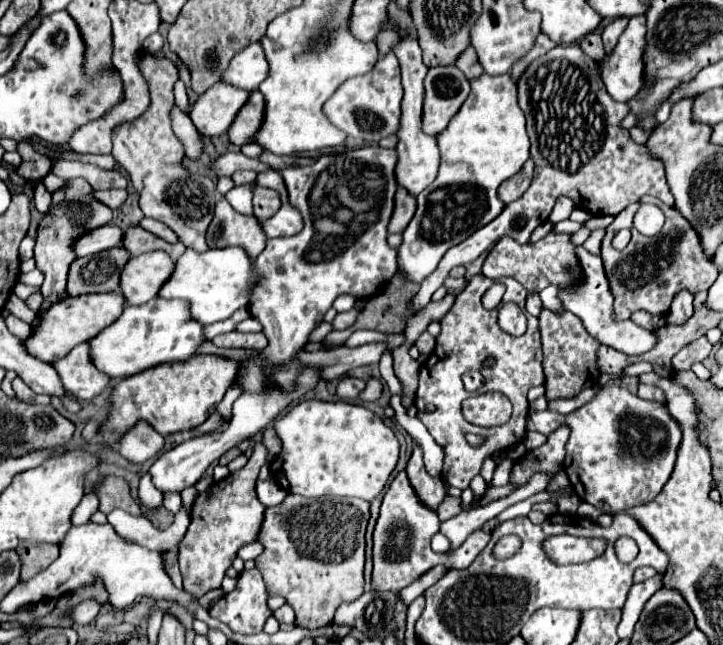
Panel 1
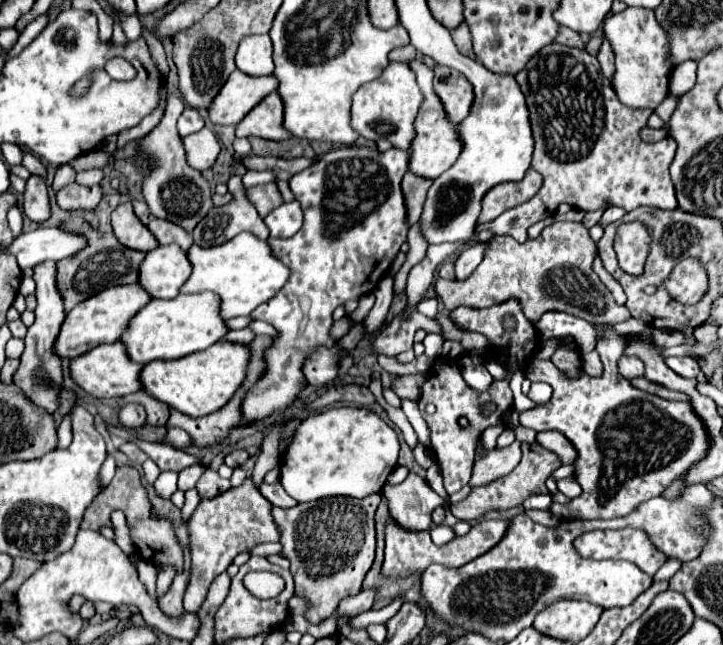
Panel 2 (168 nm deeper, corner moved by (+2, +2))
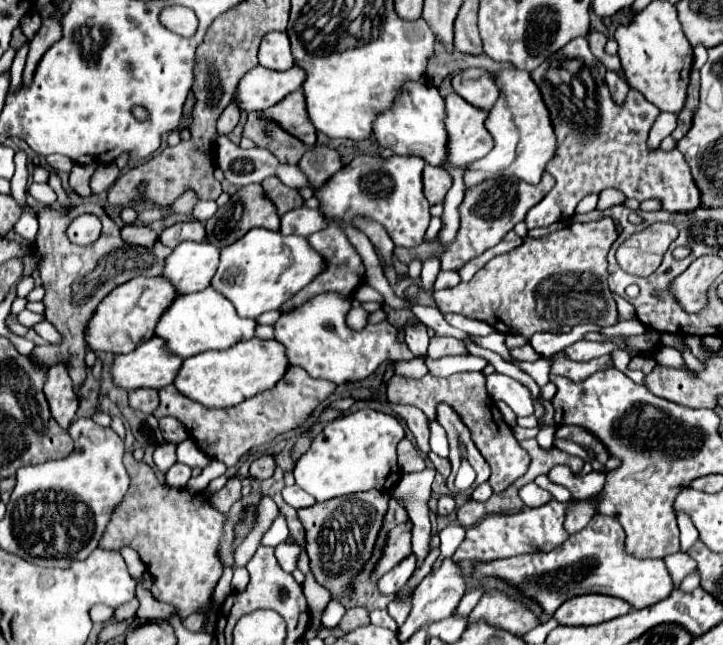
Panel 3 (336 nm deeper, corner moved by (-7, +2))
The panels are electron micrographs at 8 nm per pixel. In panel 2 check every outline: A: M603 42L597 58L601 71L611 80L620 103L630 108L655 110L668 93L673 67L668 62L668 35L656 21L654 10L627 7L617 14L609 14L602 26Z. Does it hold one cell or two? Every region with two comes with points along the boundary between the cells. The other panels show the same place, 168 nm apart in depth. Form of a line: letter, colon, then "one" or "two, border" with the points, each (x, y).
A: two, border (603, 36), (607, 38), (614, 56), (614, 70), (610, 77), (611, 79)

